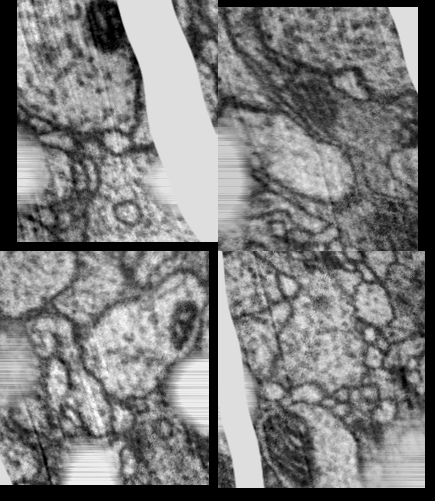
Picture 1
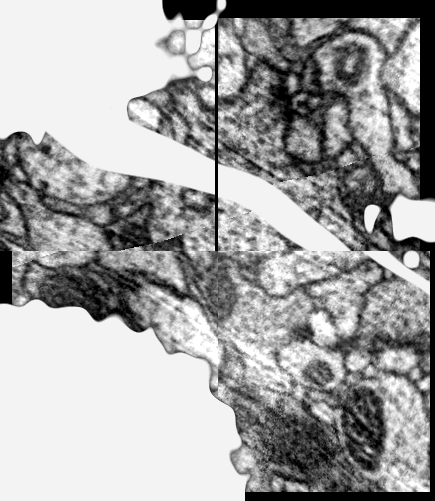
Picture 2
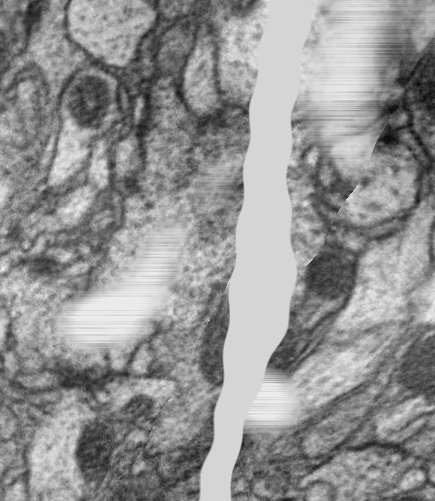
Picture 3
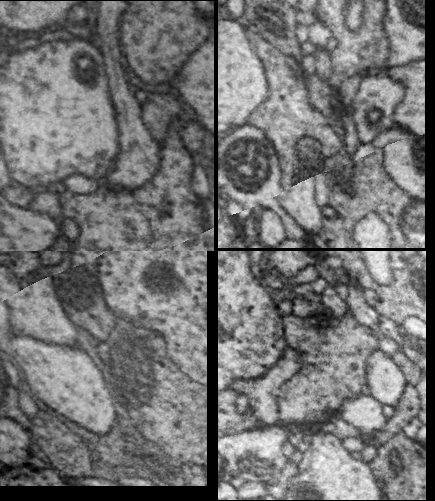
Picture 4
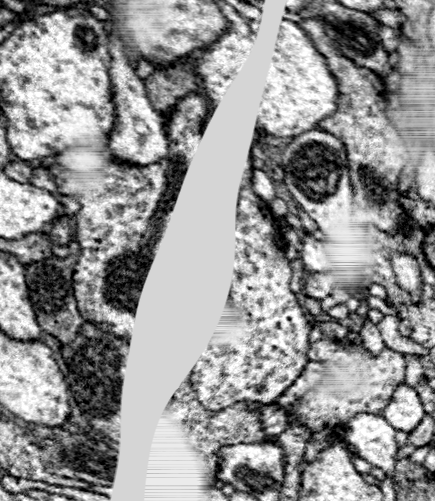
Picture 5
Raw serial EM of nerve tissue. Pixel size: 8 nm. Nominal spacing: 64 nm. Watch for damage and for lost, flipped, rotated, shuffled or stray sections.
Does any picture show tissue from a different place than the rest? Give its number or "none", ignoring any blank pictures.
none

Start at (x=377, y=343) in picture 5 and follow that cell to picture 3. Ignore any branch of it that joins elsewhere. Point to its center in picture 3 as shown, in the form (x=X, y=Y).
(x=39, y=242)

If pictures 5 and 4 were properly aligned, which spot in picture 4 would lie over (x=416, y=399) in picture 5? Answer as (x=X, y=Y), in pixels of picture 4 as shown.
(x=396, y=374)

